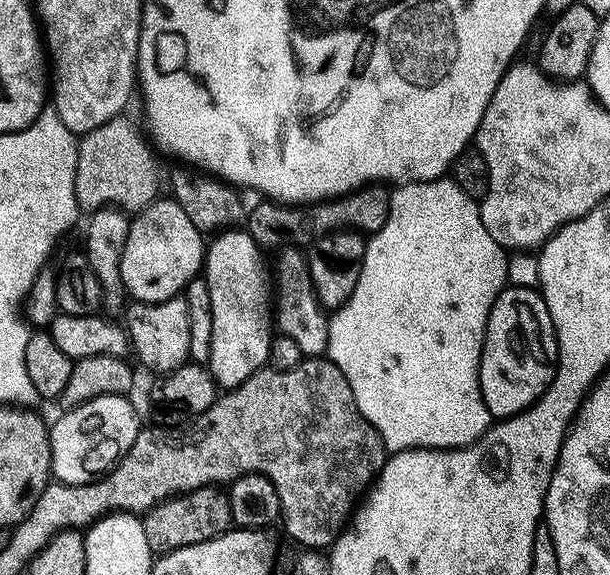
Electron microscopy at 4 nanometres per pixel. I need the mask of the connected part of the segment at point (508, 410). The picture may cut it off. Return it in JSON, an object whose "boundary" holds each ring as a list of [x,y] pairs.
{"boundary":[[[503,287],[490,310],[486,336],[482,342],[482,356],[478,362],[480,393],[484,397],[484,405],[488,405],[491,416],[501,421],[528,410],[550,388],[557,368],[558,342],[554,336],[548,305],[542,300],[541,294],[533,287]]]}

